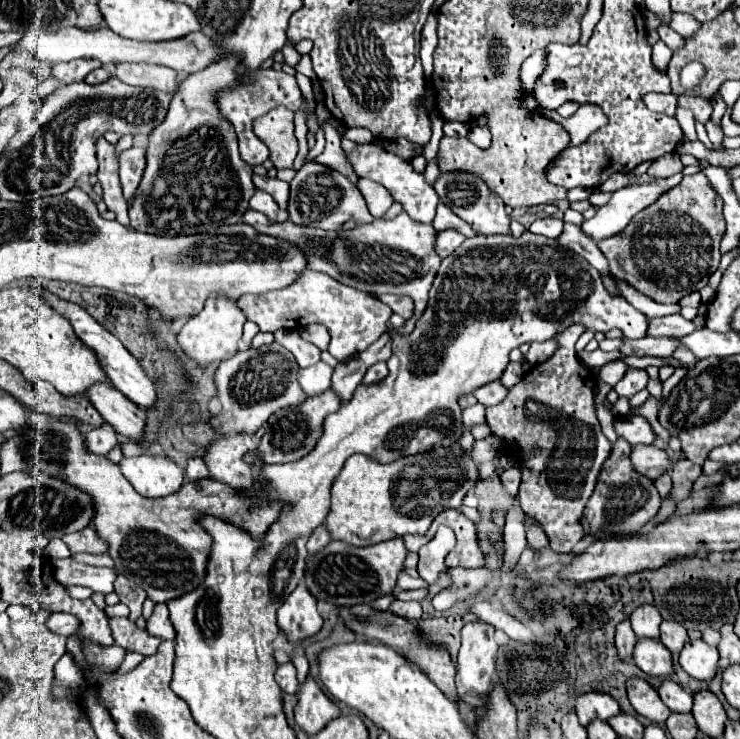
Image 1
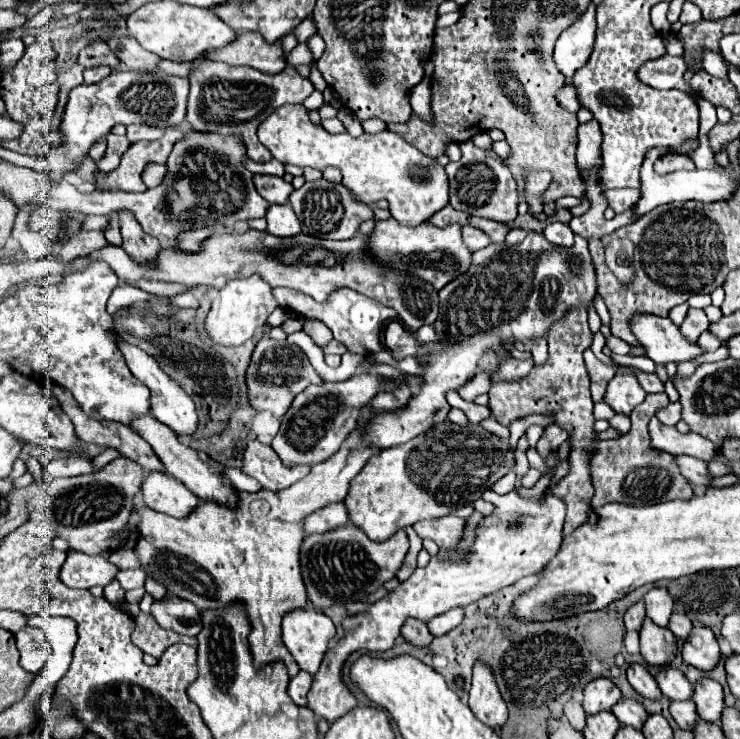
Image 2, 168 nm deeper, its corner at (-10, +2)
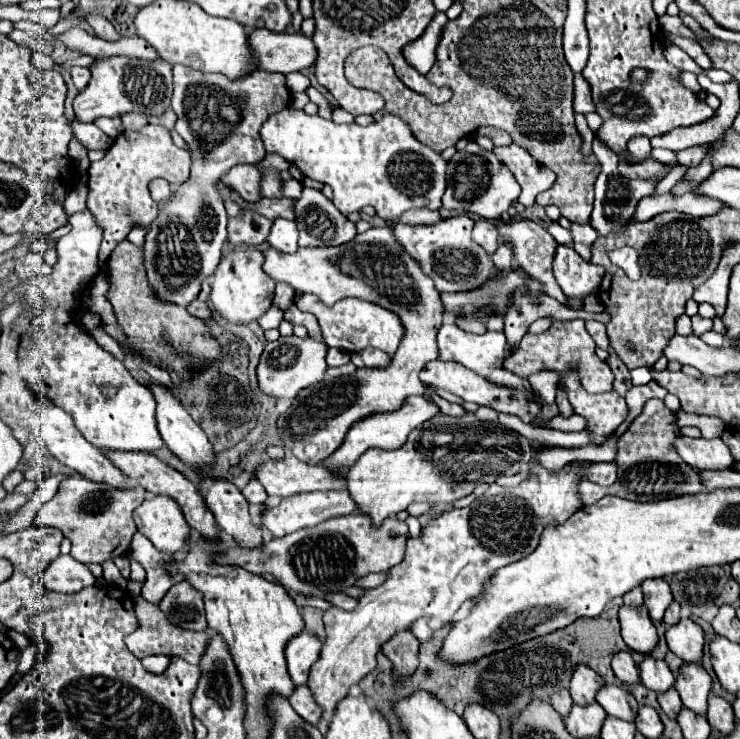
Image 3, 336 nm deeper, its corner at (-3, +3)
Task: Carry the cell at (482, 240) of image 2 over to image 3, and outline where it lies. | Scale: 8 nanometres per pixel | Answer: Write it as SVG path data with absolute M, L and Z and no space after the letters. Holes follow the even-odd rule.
M477 219L477 221L475 221L473 239L475 239L489 255L493 255L493 253L497 251L497 247L501 245L501 237L497 235L495 223L485 221L485 219Z

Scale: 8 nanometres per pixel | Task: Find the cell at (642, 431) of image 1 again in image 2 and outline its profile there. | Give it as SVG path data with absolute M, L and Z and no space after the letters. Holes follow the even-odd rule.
M658 418L650 420L648 434L650 434L652 448L660 448L660 450L670 452L674 456L676 454L690 454L694 458L708 462L720 448L720 446L712 444L710 440L702 438L700 434L694 434L694 432L680 434L674 426L662 424Z

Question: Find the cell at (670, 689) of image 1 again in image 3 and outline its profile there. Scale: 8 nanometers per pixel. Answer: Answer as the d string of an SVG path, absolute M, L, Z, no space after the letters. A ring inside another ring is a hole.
M649 655L639 663L639 677L647 689L653 689L657 693L671 689L675 683L675 677L669 671L667 663L663 659L653 659Z

